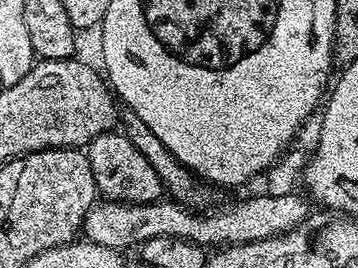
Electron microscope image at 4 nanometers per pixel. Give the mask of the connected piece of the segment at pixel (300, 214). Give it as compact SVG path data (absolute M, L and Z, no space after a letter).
M296 192L281 196L261 194L232 204L229 208L220 208L217 212L193 210L171 198L161 198L153 204L122 204L118 200L108 200L93 204L84 219L82 232L87 240L98 246L121 250L135 249L150 238L186 238L201 246L258 242L290 232L307 219L310 215L309 201L301 196Z

